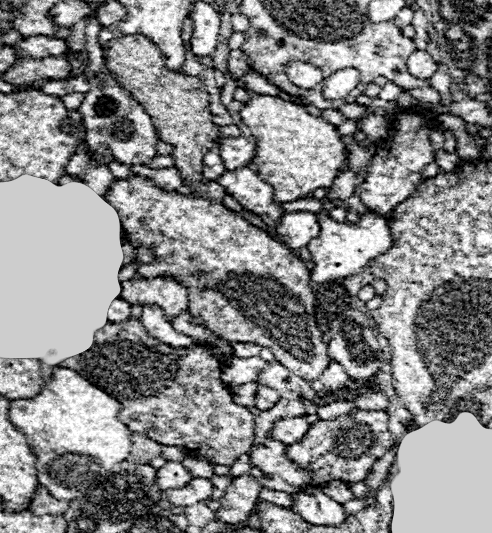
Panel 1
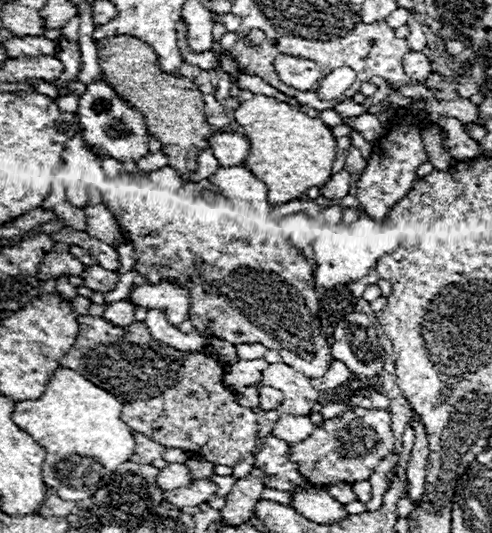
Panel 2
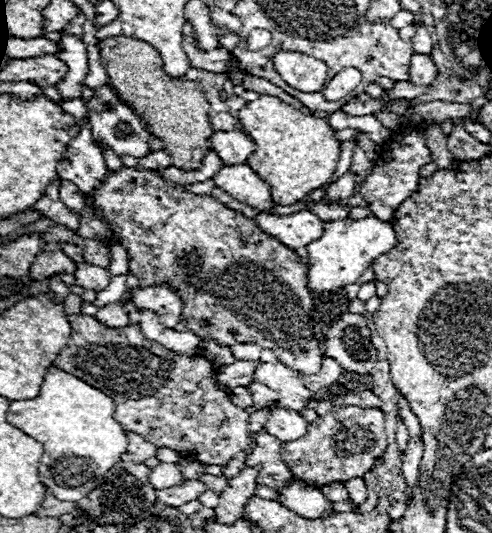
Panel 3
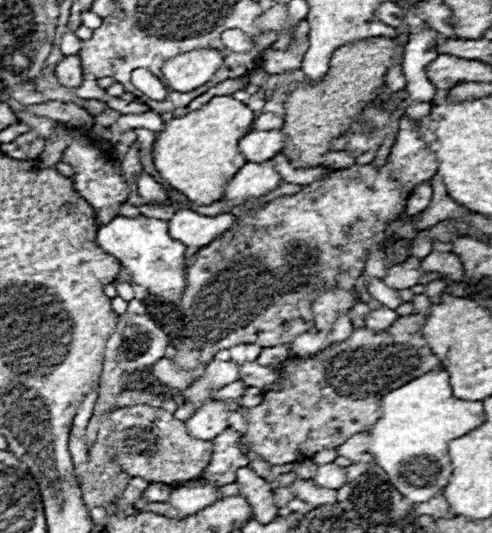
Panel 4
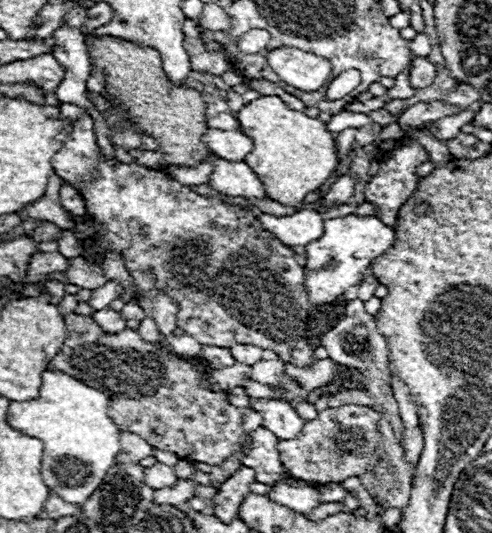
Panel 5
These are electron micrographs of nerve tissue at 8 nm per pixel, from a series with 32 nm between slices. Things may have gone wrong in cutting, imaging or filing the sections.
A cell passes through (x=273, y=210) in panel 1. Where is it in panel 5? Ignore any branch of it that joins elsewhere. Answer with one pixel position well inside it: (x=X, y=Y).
(x=233, y=178)

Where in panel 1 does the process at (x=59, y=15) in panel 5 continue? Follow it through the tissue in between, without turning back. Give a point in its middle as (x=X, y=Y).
(x=68, y=10)

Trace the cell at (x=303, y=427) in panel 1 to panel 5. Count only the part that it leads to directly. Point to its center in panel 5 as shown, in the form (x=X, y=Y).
(x=278, y=416)

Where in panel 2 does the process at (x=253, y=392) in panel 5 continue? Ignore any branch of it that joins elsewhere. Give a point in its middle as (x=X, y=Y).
(x=269, y=398)

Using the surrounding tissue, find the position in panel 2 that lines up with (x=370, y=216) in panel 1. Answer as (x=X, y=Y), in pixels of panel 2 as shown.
(x=365, y=217)

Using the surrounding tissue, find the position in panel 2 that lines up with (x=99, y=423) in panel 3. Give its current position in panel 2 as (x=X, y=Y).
(x=104, y=424)

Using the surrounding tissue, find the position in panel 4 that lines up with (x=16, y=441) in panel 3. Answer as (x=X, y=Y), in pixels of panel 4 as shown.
(x=475, y=441)

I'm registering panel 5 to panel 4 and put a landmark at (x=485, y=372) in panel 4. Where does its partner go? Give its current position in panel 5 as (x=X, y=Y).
(x=6, y=372)

